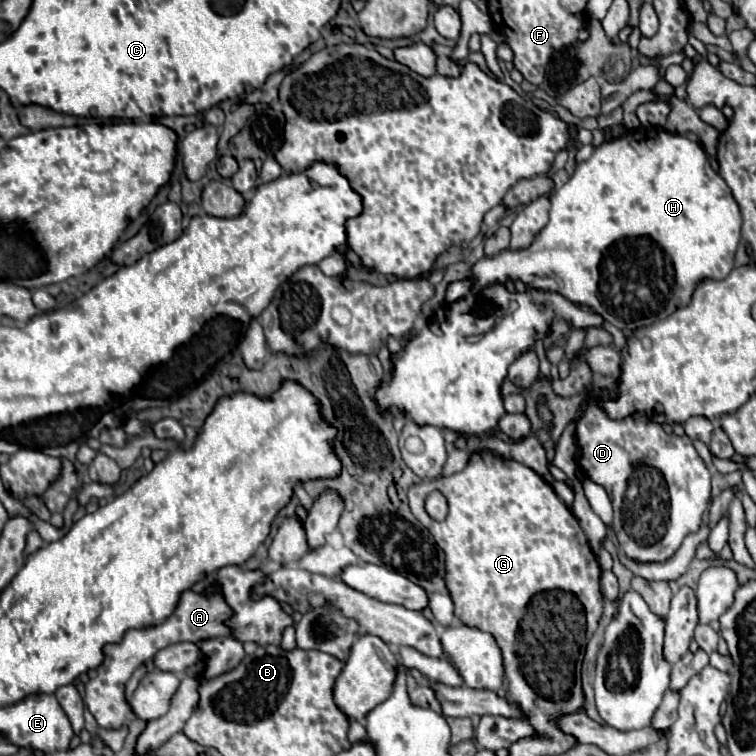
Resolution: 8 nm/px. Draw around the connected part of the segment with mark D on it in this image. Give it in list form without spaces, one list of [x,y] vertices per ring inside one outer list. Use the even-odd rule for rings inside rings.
[[[596,399],[588,405],[584,415],[576,423],[578,437],[578,465],[588,473],[588,477],[602,485],[612,499],[614,521],[612,529],[616,539],[626,553],[628,559],[636,563],[660,563],[670,559],[684,537],[698,531],[702,523],[702,513],[710,501],[710,471],[704,465],[702,457],[696,453],[692,441],[684,437],[668,435],[662,425],[652,423],[644,413],[632,415],[622,421],[612,421],[608,415],[596,405]]]

